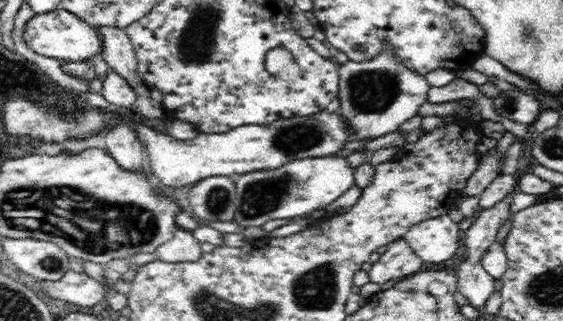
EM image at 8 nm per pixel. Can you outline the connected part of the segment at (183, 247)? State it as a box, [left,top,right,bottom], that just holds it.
[155,227,204,263]

